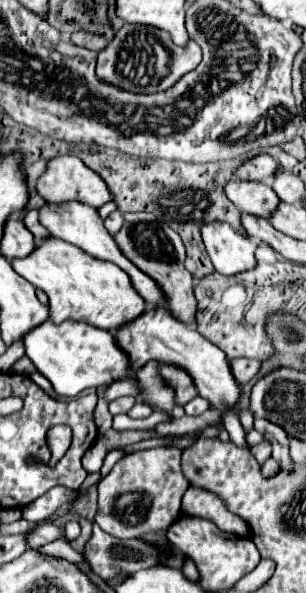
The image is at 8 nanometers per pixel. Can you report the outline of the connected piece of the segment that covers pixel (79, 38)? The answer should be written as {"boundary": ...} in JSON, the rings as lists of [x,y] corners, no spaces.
{"boundary":[[[85,30],[75,32],[71,36],[71,40],[73,40],[73,44],[83,46],[83,48],[89,48],[89,50],[95,50],[95,52],[103,50],[109,44],[109,40],[105,36],[99,36],[99,34],[93,34],[93,32],[85,32]]]}

